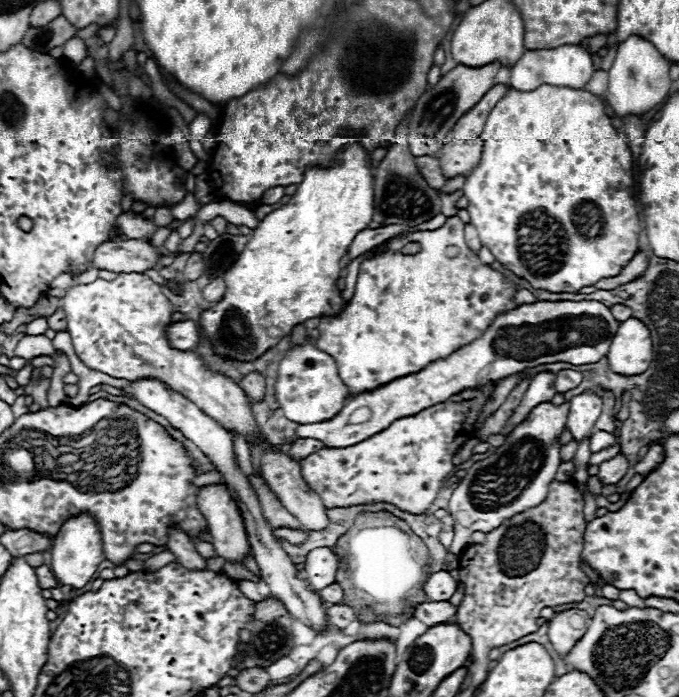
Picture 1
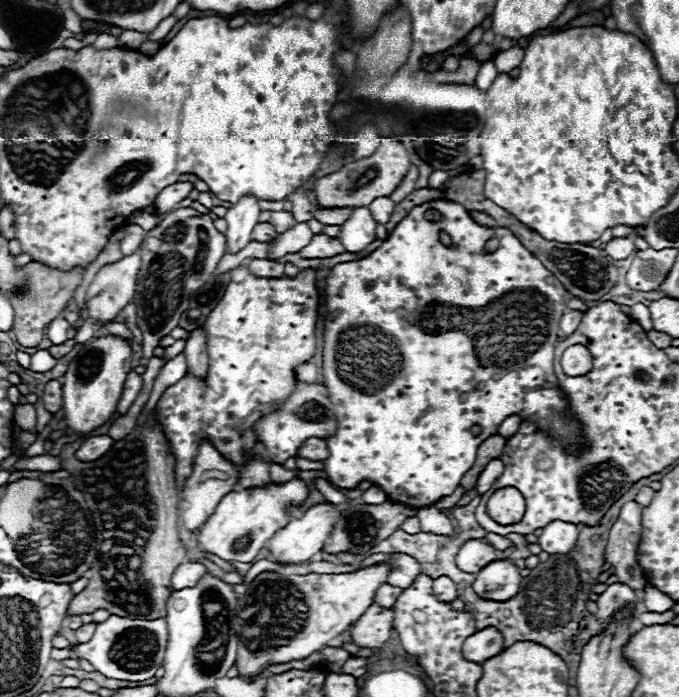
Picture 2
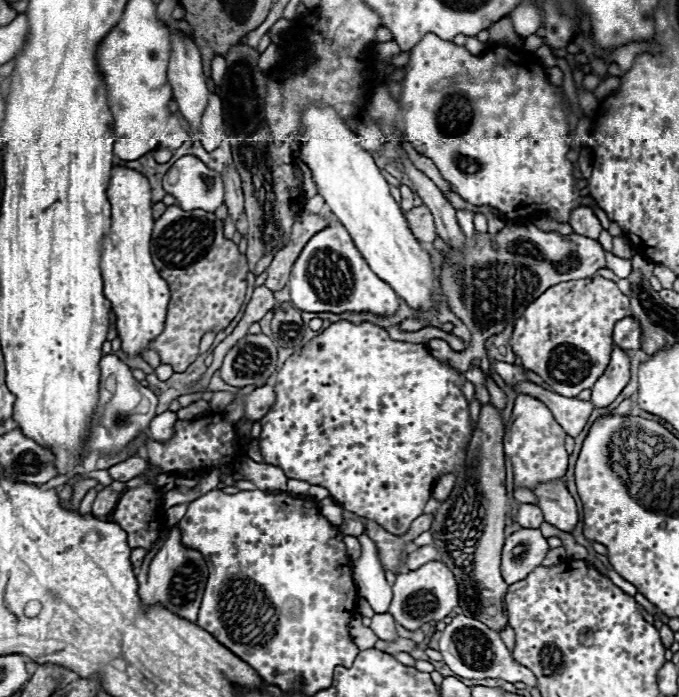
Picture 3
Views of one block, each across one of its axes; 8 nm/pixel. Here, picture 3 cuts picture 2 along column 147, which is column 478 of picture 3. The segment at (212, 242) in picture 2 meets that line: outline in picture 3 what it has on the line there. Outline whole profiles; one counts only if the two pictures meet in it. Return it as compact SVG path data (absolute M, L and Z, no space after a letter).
M508 222L496 234L496 250L492 248L492 236L488 232L478 234L478 238L466 240L466 244L470 248L468 256L454 250L446 252L440 284L448 308L458 314L472 332L470 348L457 353L444 340L434 339L428 343L433 357L448 363L450 368L460 374L468 370L468 364L474 358L482 358L486 354L486 338L492 334L500 334L508 326L508 322L514 322L524 312L524 308L532 300L536 300L536 296L544 294L548 288L560 282L590 278L600 268L606 268L606 254L598 240L580 234L560 236L558 232L542 232L532 224Z

